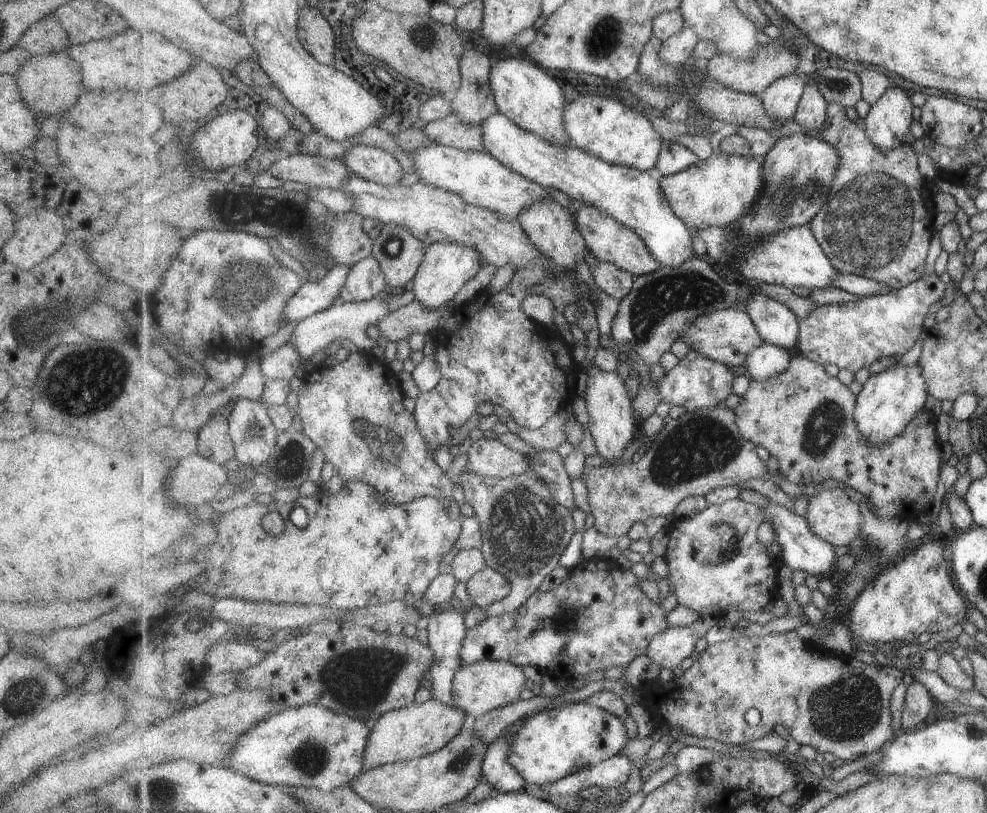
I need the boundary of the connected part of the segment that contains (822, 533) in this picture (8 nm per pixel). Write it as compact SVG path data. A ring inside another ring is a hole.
M841 487L826 489L808 501L806 519L814 534L834 546L851 546L862 532L864 516Z

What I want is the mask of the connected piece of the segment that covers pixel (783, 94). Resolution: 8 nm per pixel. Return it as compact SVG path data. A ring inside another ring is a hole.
M799 74L787 75L772 82L762 94L767 114L780 121L793 119L805 87L806 82Z

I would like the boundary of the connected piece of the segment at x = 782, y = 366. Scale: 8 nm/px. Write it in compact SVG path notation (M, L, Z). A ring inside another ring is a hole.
M763 343L747 358L746 376L751 380L766 379L785 372L792 363L791 352L782 346Z

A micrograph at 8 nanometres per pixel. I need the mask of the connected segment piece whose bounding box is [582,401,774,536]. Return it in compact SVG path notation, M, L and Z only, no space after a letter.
M723 401L719 406L686 411L680 417L668 420L658 436L644 447L643 456L637 462L600 467L587 465L582 479L588 489L590 511L595 518L594 528L604 535L621 536L627 535L636 522L673 514L681 500L689 496L707 496L715 488L743 483L753 478L771 480L771 474L774 473L769 472L767 463L759 459L757 445L742 435L736 411L727 408Z

